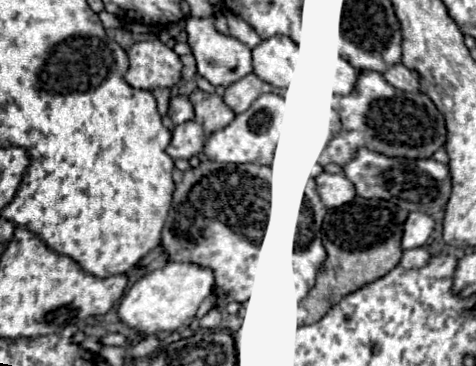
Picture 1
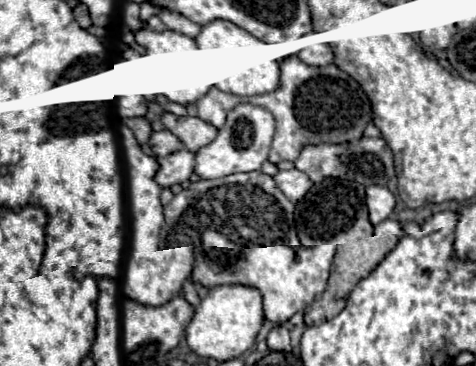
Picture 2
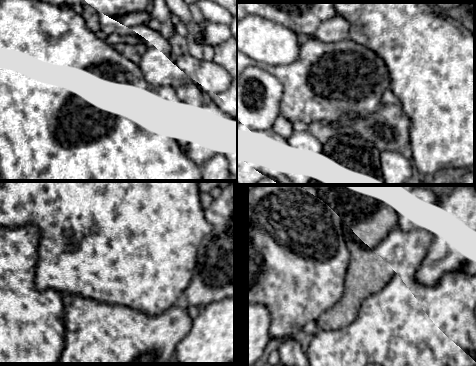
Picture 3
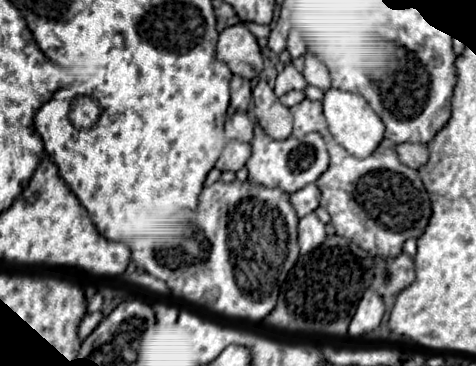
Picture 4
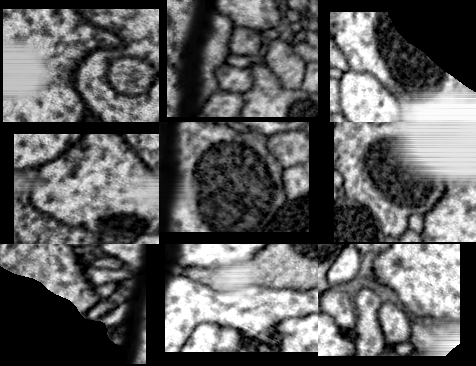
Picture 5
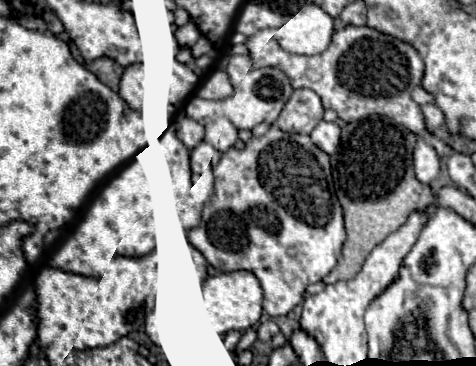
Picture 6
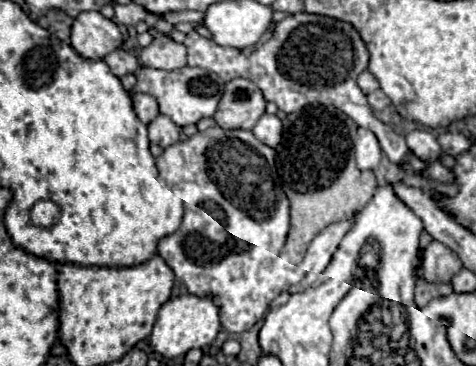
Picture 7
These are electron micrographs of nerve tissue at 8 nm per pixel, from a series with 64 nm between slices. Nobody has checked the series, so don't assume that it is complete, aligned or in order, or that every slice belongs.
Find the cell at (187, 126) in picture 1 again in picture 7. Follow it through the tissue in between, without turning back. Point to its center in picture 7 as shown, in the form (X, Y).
(163, 131)

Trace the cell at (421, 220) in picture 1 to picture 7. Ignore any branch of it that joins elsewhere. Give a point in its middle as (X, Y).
(369, 153)

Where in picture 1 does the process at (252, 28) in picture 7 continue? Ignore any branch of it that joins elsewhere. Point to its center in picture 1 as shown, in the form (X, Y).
(280, 61)

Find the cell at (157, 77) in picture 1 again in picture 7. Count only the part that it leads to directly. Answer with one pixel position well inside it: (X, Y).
(94, 36)

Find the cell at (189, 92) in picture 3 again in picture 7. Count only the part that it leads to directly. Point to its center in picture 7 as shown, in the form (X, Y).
(121, 63)

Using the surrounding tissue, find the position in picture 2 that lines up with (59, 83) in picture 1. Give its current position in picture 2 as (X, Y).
(66, 130)

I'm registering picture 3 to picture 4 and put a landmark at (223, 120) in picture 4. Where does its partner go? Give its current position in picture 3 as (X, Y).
(185, 154)

